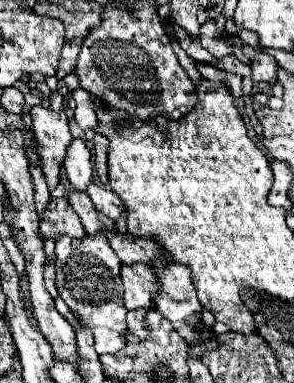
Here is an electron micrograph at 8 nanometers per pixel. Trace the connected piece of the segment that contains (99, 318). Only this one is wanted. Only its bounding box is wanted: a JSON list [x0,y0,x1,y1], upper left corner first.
[55,234,127,354]

